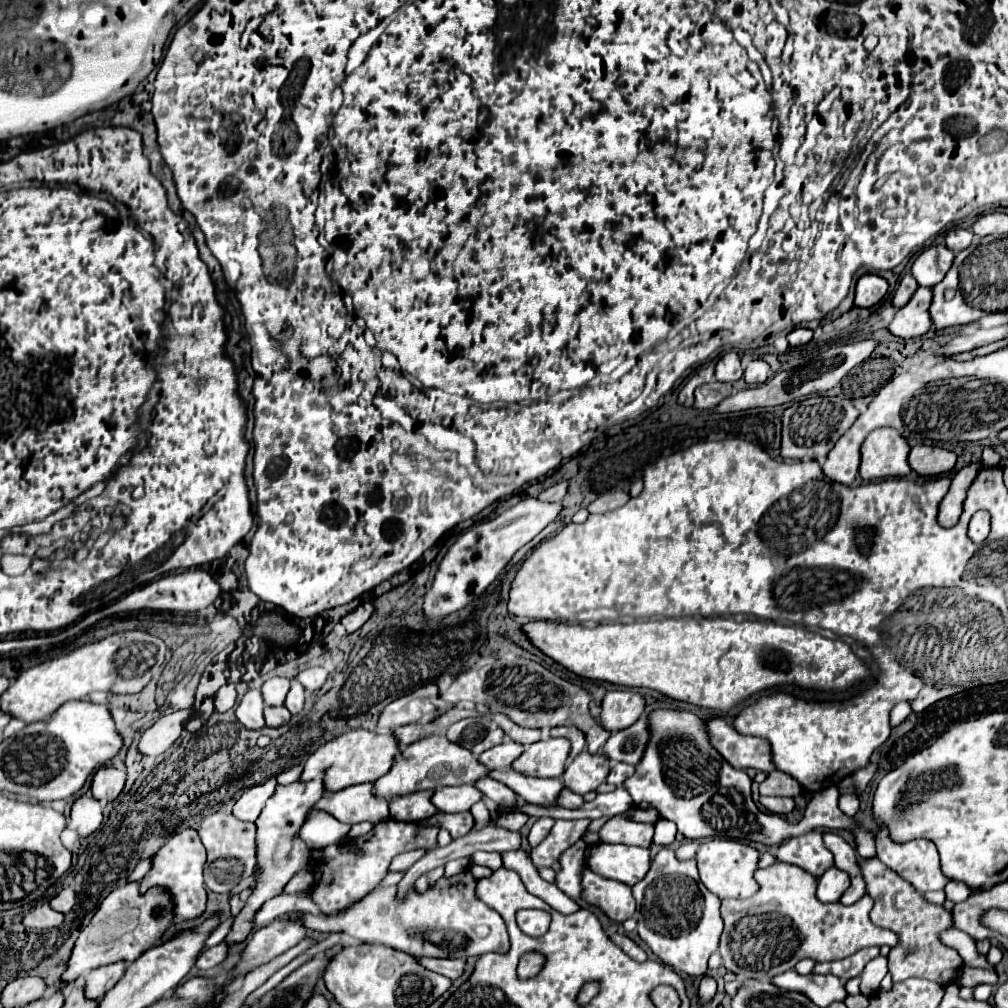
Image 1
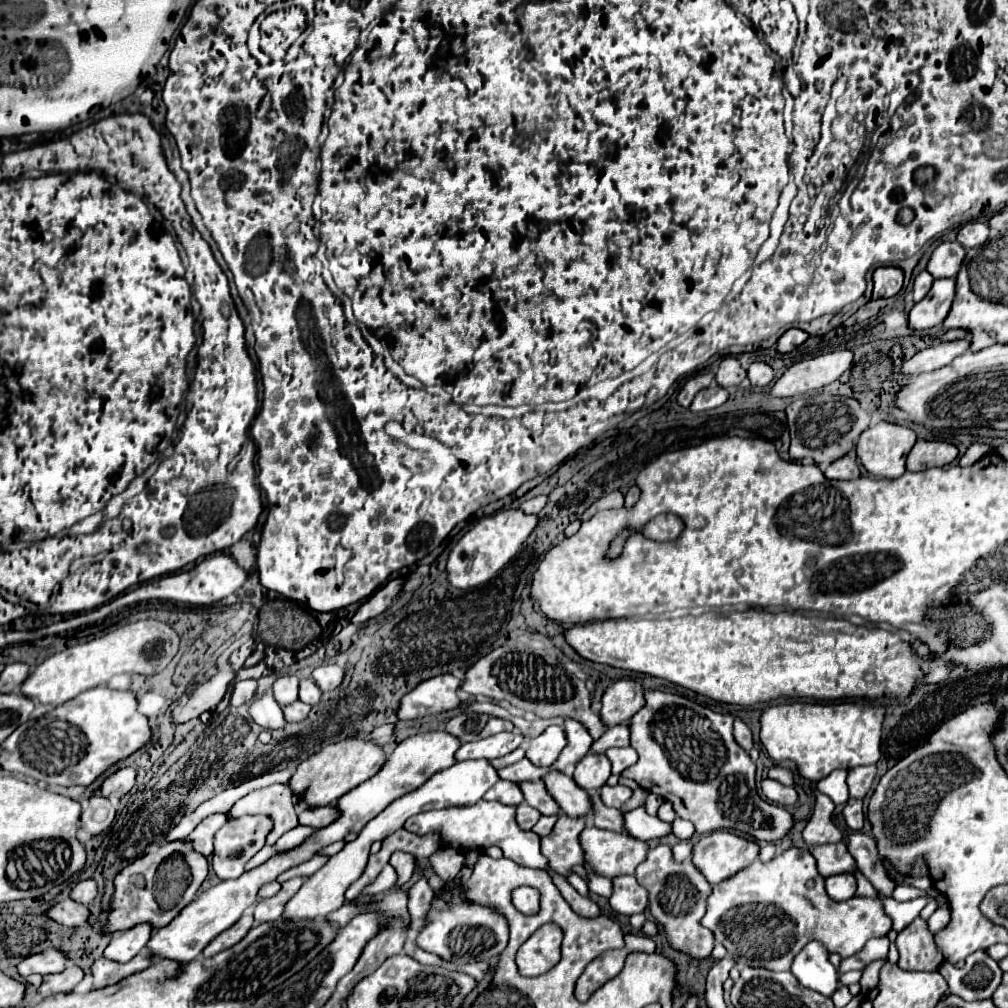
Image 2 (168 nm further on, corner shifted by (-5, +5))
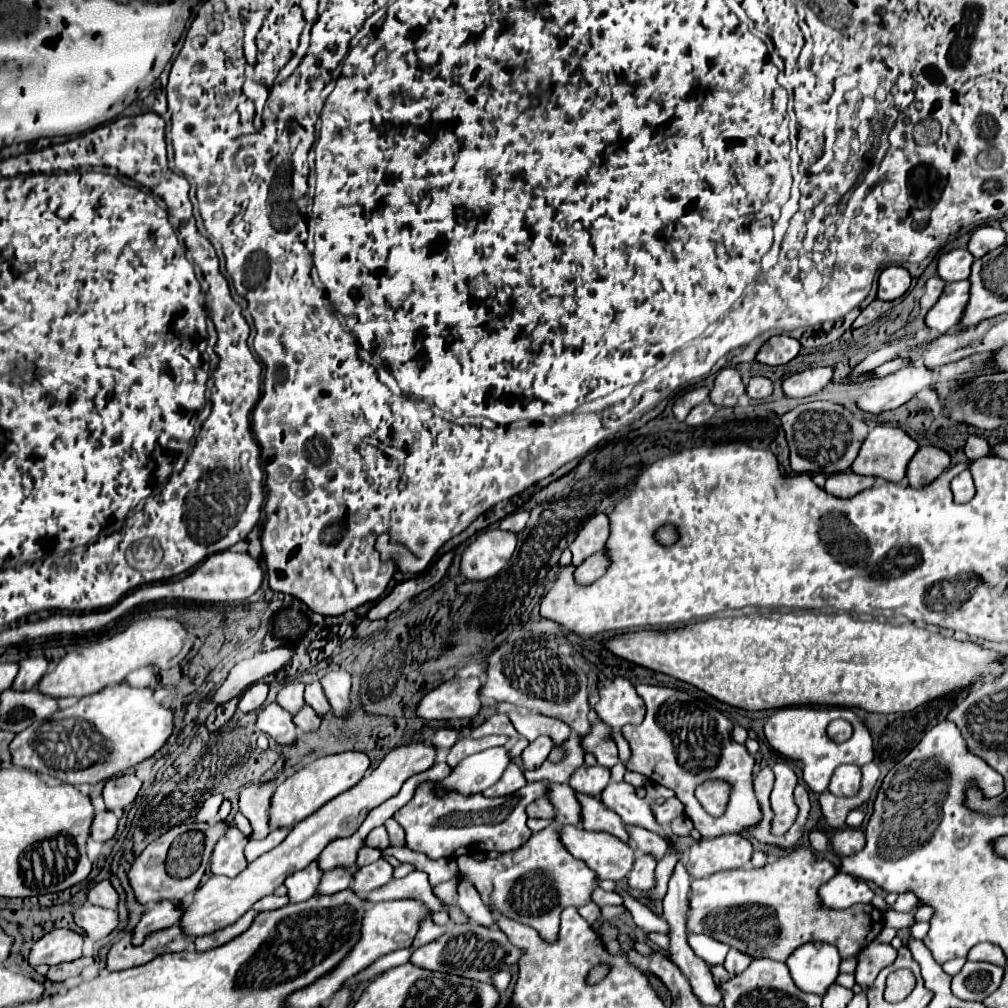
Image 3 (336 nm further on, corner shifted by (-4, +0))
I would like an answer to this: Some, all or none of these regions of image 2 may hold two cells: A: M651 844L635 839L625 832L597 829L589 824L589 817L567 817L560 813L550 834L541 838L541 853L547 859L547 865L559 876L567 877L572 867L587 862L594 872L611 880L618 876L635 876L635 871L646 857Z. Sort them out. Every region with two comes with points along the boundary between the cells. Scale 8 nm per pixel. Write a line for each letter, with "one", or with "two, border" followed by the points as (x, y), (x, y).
A: two, border (588, 823), (578, 835), (585, 861)

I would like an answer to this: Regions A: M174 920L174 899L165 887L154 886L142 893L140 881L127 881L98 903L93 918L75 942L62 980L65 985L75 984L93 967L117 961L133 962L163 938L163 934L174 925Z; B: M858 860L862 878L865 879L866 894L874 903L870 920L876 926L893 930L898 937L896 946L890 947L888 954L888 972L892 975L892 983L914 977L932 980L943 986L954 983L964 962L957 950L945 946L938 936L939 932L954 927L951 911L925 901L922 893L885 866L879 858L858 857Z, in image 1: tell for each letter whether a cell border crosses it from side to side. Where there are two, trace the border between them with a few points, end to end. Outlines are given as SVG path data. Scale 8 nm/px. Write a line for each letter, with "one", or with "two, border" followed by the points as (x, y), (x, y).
A: one
B: one

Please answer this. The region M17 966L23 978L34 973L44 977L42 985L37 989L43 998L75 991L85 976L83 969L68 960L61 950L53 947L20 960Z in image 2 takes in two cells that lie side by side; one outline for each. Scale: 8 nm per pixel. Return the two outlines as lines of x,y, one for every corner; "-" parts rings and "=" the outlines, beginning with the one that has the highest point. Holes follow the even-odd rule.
51,947
41,953
20,960
17,971
23,978
34,975
34,973
44,977
50,974
62,973
71,964
71,960
68,960
65,954
61,953
61,950
=
73,963
62,973
44,976
42,985
37,989
41,997
46,998
56,994
66,994
75,991
84,978
83,969

